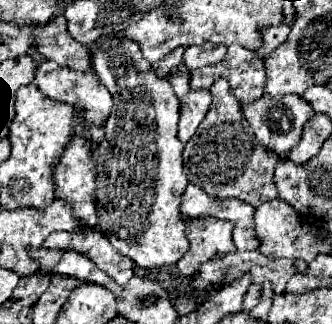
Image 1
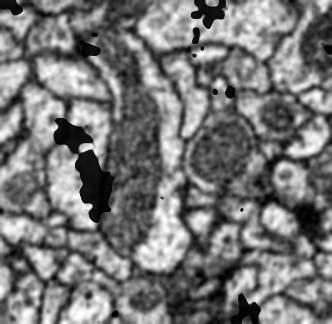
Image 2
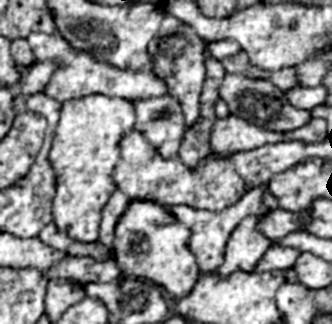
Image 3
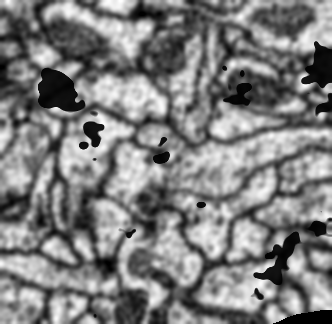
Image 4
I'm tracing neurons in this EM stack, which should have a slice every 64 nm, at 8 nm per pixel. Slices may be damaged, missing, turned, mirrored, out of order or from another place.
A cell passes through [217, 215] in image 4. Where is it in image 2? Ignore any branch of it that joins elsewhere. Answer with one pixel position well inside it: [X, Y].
[201, 222]

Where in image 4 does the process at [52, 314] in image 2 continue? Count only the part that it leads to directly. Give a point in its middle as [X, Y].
[65, 306]

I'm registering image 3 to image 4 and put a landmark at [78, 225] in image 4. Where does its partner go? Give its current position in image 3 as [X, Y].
[79, 212]

